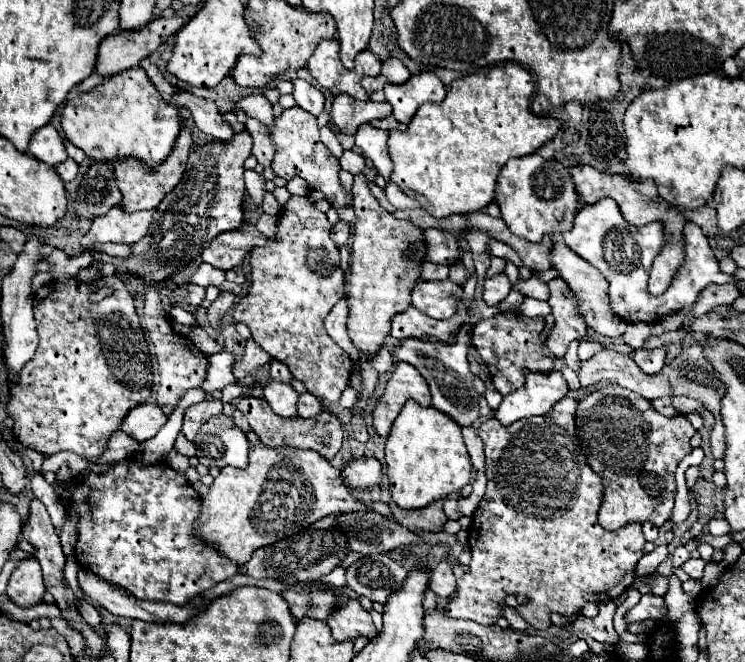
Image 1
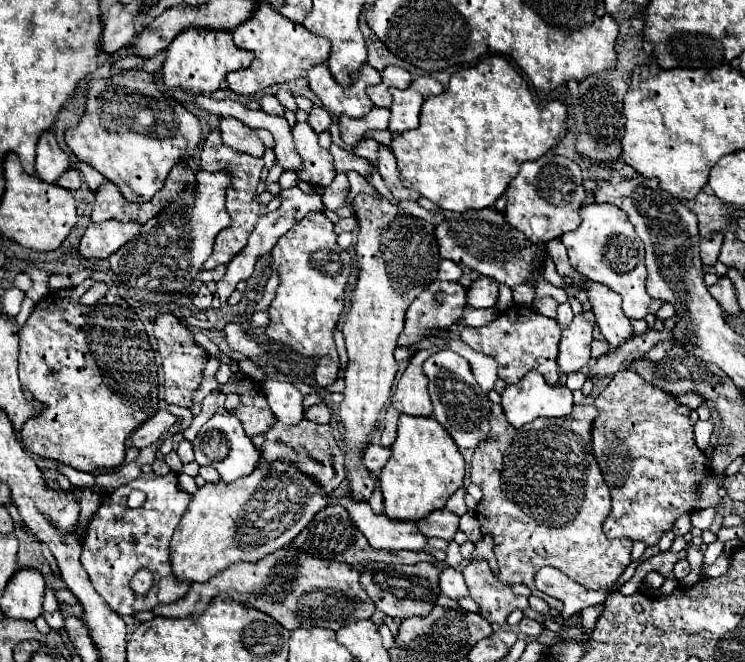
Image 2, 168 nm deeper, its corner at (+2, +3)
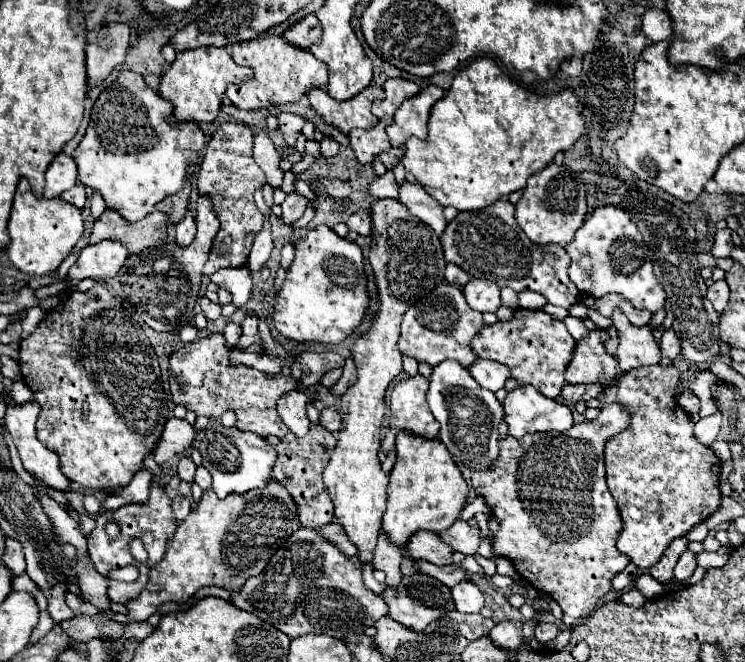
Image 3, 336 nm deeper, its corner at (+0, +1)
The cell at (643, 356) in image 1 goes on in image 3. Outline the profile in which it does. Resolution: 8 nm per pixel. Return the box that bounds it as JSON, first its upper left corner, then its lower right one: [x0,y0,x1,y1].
[661,330,681,358]

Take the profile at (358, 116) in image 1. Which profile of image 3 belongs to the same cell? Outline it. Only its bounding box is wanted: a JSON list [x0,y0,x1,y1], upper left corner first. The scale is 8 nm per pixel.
[349,118,393,166]

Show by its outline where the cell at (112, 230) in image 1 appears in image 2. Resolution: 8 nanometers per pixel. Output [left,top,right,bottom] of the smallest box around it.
[79,220,141,258]

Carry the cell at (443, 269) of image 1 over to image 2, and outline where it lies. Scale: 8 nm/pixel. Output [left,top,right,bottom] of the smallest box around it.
[439,260,461,280]

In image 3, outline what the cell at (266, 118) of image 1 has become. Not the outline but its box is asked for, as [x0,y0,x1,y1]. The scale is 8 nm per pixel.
[277,112,305,148]

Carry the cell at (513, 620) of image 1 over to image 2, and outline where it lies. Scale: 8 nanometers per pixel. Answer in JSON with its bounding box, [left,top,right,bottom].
[519,618,543,636]

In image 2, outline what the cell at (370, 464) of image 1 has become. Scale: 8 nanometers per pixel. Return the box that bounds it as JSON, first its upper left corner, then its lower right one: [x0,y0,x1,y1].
[363,444,389,474]

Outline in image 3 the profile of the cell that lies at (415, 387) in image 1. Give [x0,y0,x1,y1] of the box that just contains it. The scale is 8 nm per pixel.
[389,374,439,440]

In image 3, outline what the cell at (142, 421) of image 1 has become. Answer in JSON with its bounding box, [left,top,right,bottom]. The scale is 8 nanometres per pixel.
[153,418,195,464]

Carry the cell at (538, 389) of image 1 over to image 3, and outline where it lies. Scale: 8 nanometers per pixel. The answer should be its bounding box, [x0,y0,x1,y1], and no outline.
[503,386,573,438]

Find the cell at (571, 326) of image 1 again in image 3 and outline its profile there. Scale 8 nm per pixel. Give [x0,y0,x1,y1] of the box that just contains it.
[565,330,619,388]

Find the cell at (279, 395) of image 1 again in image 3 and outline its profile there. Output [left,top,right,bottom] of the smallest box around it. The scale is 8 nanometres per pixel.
[279,392,311,436]

